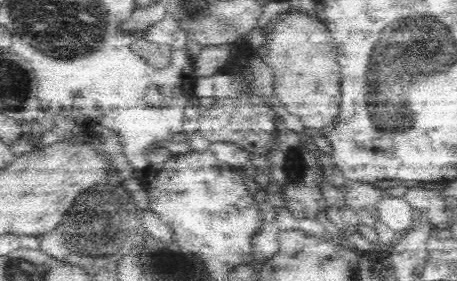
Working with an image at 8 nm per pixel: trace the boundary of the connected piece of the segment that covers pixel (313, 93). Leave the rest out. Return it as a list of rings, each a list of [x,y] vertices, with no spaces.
[[[293,11],[280,14],[273,21],[273,28],[267,35],[265,46],[268,55],[265,60],[274,73],[273,90],[286,110],[302,118],[306,128],[320,128],[338,114],[340,104],[340,68],[336,62],[336,50],[332,48],[330,30],[318,16]]]

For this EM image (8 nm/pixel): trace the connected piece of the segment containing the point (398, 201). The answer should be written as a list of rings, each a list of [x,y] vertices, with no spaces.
[[[383,190],[377,204],[378,220],[392,228],[397,236],[411,227],[414,222],[413,208],[406,198],[396,198],[388,190]]]

